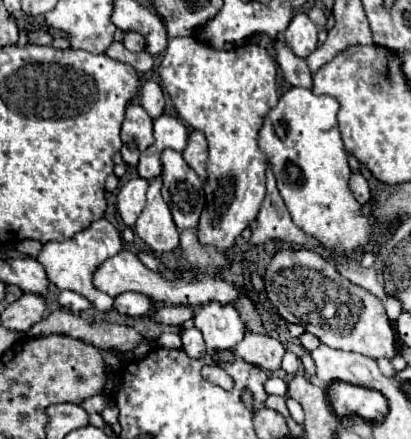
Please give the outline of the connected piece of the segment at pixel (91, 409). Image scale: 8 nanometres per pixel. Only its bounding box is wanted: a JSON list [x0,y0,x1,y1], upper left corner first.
[82,394,106,414]

